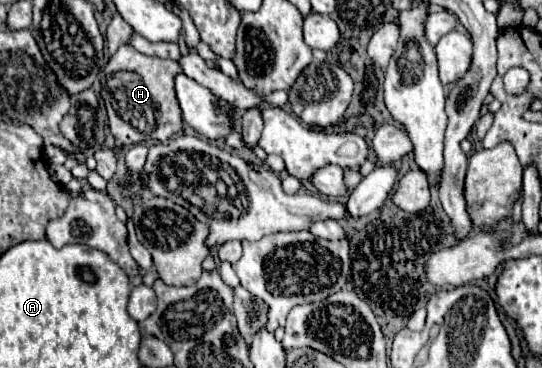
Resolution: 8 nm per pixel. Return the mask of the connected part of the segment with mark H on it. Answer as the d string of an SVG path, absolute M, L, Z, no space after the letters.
M123 44L101 70L101 98L107 108L111 134L123 144L139 144L149 140L165 142L181 130L181 108L173 90L173 76L181 66L169 58L151 58L137 52L131 44Z

